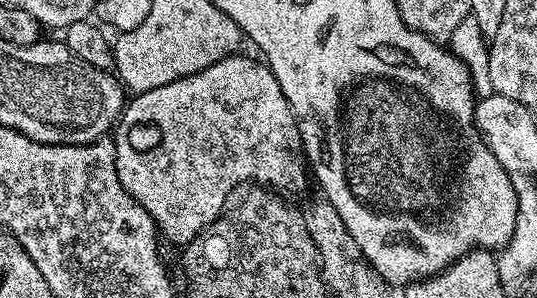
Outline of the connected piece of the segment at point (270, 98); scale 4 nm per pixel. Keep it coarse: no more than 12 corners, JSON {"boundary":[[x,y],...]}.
{"boundary":[[241,55],[136,93],[117,173],[190,244],[248,180],[301,192],[291,106]]}

